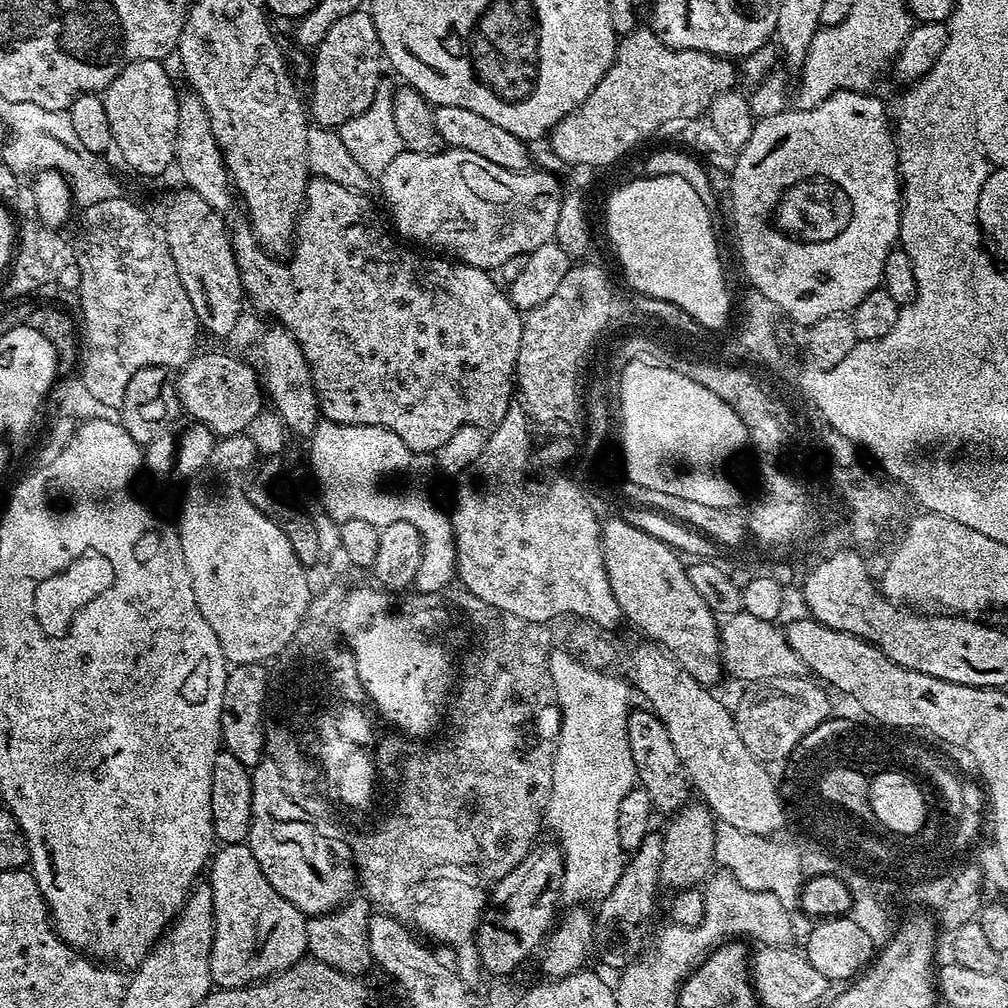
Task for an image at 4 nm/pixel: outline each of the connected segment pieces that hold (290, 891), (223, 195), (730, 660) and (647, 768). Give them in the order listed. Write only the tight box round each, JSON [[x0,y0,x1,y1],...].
[[246,758,358,917],[175,90,234,214],[719,611,802,682],[628,710,690,814]]

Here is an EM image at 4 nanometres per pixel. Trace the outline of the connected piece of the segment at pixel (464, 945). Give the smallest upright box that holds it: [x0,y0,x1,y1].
[412,880,486,973]

